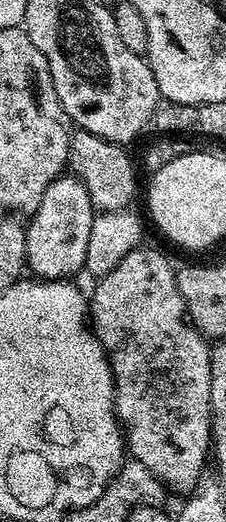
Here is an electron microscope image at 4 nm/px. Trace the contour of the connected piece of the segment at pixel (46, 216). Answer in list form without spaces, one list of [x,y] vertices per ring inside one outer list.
[[[63,173],[47,187],[39,208],[30,216],[25,234],[25,258],[28,270],[44,280],[68,280],[84,268],[88,238],[96,215],[90,194],[80,178]]]

